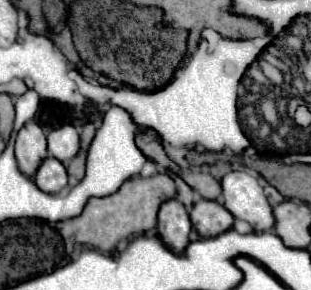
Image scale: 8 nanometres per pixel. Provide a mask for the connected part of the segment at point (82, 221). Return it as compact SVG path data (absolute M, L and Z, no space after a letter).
M155 174L151 178L133 176L115 194L103 198L91 198L81 216L57 222L57 232L63 236L67 250L73 244L87 244L101 252L111 252L121 240L143 234L157 224L157 212L163 200L175 196L175 182L167 174Z

